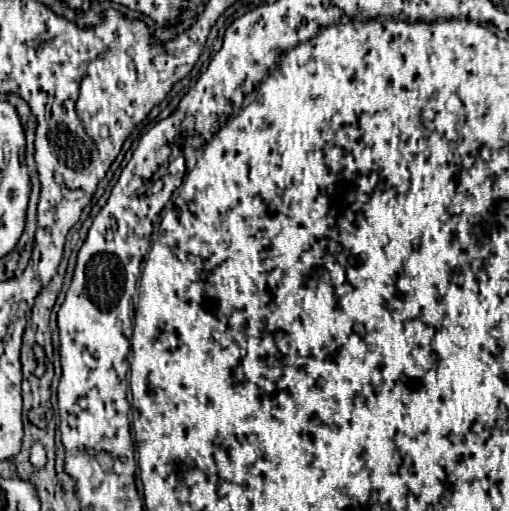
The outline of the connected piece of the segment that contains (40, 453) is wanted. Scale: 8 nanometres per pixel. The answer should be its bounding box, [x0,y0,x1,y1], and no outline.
[29,442,47,469]

